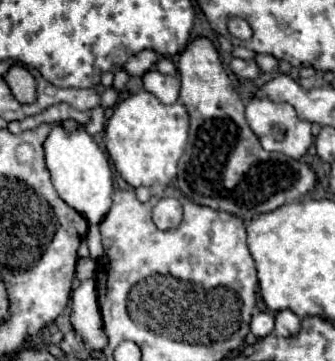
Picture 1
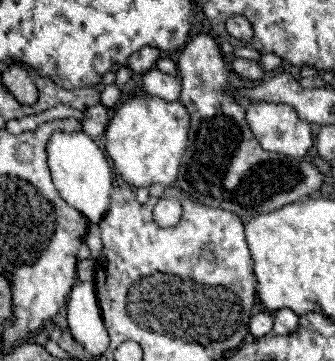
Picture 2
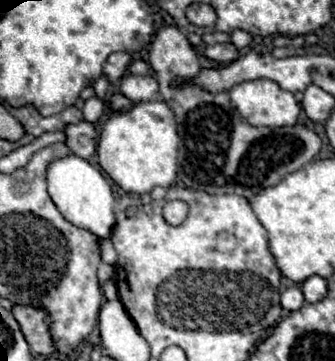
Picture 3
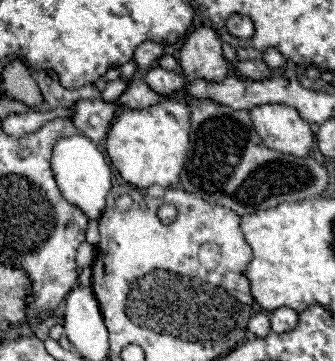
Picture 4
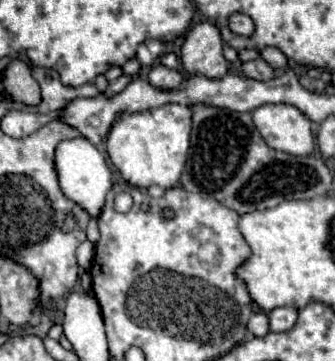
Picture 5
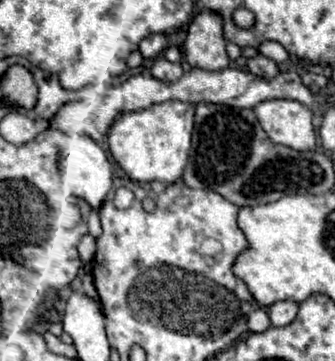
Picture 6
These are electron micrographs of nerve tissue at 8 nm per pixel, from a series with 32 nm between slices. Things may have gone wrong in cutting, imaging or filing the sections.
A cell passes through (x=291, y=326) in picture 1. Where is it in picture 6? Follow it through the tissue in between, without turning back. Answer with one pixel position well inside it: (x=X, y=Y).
(x=281, y=314)

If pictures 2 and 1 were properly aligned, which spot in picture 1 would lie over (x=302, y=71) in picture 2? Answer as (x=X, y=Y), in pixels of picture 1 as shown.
(x=302, y=71)

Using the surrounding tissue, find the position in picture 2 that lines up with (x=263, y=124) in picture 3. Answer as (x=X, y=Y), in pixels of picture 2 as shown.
(x=274, y=149)

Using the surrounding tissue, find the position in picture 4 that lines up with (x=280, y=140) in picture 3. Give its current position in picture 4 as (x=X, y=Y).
(x=286, y=168)

